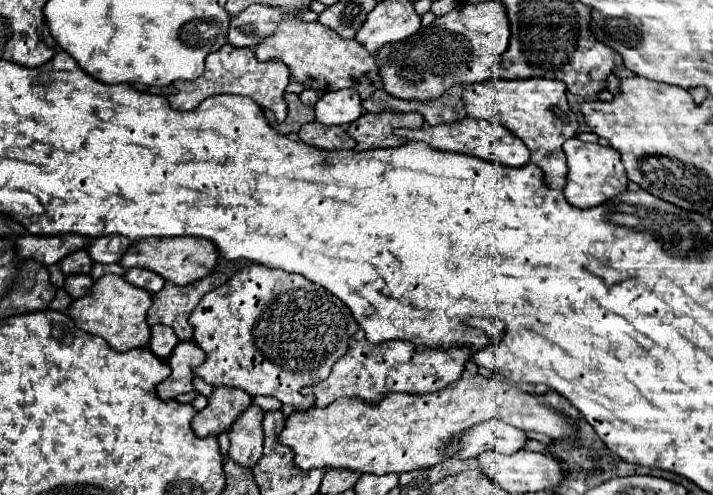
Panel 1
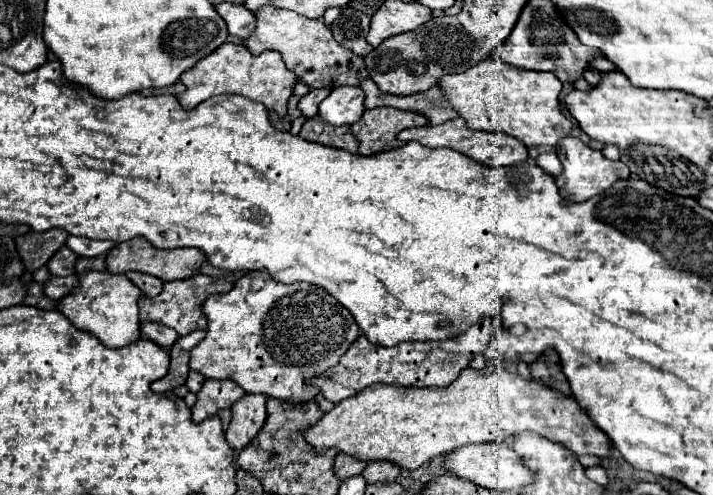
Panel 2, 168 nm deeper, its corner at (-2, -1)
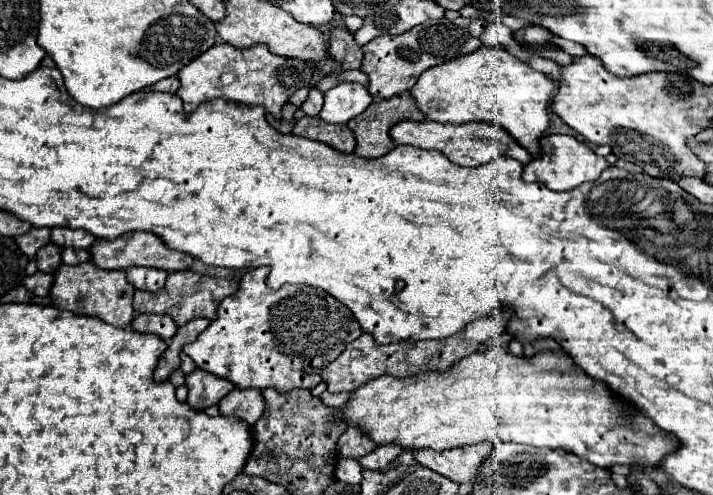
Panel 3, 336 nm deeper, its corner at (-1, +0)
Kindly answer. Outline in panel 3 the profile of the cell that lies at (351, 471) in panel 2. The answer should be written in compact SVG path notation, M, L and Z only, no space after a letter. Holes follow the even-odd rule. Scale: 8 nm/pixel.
M347 428L343 432L343 436L337 442L337 454L341 458L355 458L359 460L361 456L373 452L375 446L367 436L361 436L361 432L357 432L357 428Z

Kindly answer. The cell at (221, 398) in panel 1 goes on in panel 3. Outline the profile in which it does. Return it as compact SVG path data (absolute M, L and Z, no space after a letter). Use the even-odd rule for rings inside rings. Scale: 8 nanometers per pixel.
M199 368L191 374L187 374L185 378L187 378L187 388L189 388L187 402L191 408L195 408L199 412L213 404L219 404L219 400L233 390L233 384L229 380L215 378L213 374L199 370Z

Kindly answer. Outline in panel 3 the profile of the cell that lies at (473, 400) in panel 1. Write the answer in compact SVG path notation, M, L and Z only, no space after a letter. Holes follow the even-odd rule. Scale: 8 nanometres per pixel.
M493 346L489 348L487 352L475 352L463 360L459 360L451 372L431 372L431 374L425 374L425 376L413 376L413 378L403 378L403 380L397 380L397 378L391 378L391 376L379 376L379 378L373 378L371 382L363 384L361 388L357 388L349 402L339 408L339 412L335 414L335 420L337 422L345 422L347 426L357 426L365 436L369 436L377 446L381 444L399 444L403 450L421 450L421 448L433 448L433 450L451 450L451 448L461 448L461 446L469 446L469 444L481 444L481 442L517 442L517 444L529 444L529 446L547 446L547 448L561 448L561 450L567 450L567 452L573 452L575 456L595 464L595 466L601 466L601 468L609 468L613 464L641 464L641 466L657 466L659 460L673 452L677 448L677 440L673 440L673 436L669 436L667 432L663 434L661 428L657 428L649 418L645 416L637 416L635 414L635 420L633 416L627 412L625 406L621 406L615 396L607 390L607 386L603 382L597 382L593 378L589 378L585 372L581 372L581 368L577 368L571 358L563 352L563 350L557 350L557 352L539 352L535 358L517 358L513 356L511 352L507 352L503 346Z

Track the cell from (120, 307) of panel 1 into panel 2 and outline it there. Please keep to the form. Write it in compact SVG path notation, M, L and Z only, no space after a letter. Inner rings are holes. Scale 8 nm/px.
M86 271L78 275L78 285L70 295L56 303L56 309L66 315L78 329L94 333L108 347L122 347L140 339L138 297L140 289L126 275L112 275L108 271Z

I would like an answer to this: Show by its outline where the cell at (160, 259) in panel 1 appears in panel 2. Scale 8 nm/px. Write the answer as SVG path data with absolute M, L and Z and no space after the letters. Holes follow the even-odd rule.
M130 239L124 243L118 243L112 253L106 255L106 269L110 273L126 273L126 271L142 271L148 275L154 275L162 281L174 281L174 279L186 279L190 277L200 265L204 263L204 253L200 249L156 249L146 239Z

